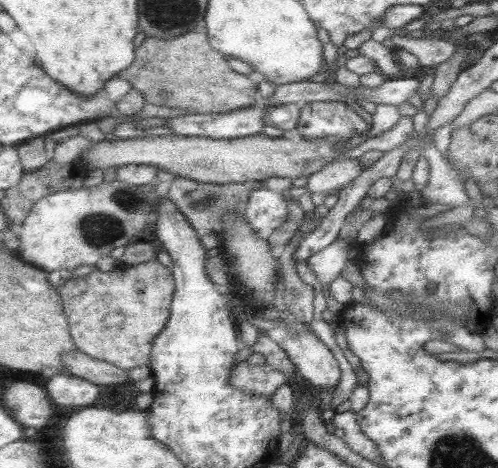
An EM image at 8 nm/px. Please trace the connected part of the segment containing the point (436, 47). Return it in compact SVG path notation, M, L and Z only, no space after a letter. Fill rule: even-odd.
M396 32L389 38L392 48L398 47L413 54L419 67L430 69L438 63L449 60L455 52L456 42L442 39L426 39L421 37L411 37Z

